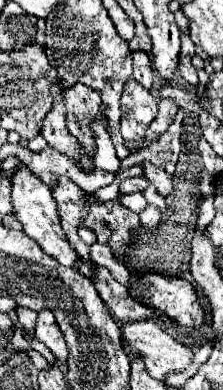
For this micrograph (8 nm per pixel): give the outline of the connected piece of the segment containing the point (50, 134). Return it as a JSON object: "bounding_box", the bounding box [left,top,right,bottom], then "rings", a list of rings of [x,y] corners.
{"bounding_box":[41,83,91,171],"rings":[[[55,83],[55,87],[51,87],[51,99],[55,99],[55,103],[53,103],[49,115],[43,119],[41,135],[57,151],[63,151],[71,159],[81,159],[81,167],[85,171],[89,171],[91,159],[87,157],[87,151],[83,151],[79,147],[77,139],[73,135],[69,135],[69,131],[67,131],[67,125],[65,125],[65,105],[63,105],[59,83]]]}

